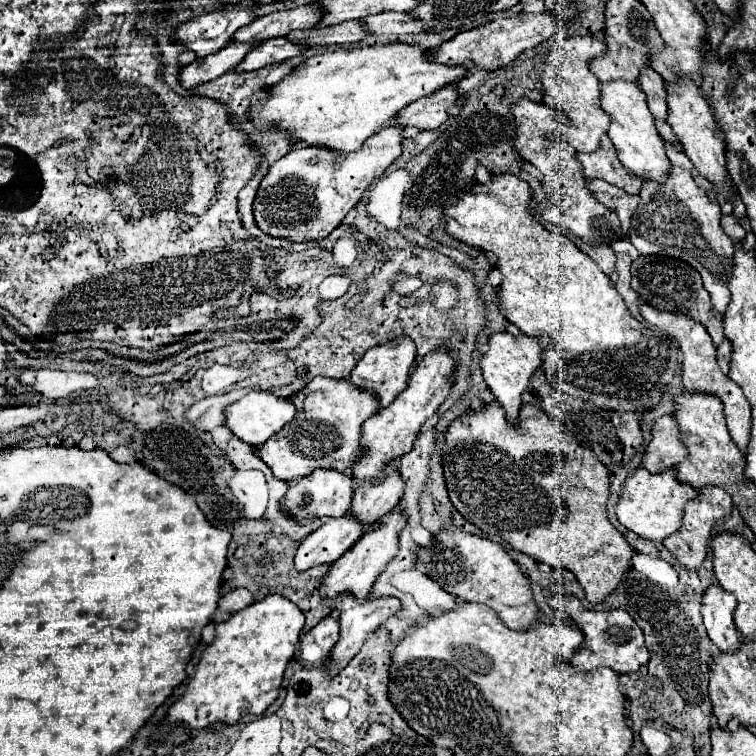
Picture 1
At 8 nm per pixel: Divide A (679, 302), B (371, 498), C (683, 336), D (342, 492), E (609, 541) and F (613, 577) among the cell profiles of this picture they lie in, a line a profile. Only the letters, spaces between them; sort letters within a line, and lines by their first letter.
A
B
C
D
E F

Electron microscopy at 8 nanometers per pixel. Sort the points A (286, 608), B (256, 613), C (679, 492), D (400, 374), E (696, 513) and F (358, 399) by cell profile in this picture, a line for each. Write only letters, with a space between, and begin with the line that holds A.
A B
C
D
E
F

